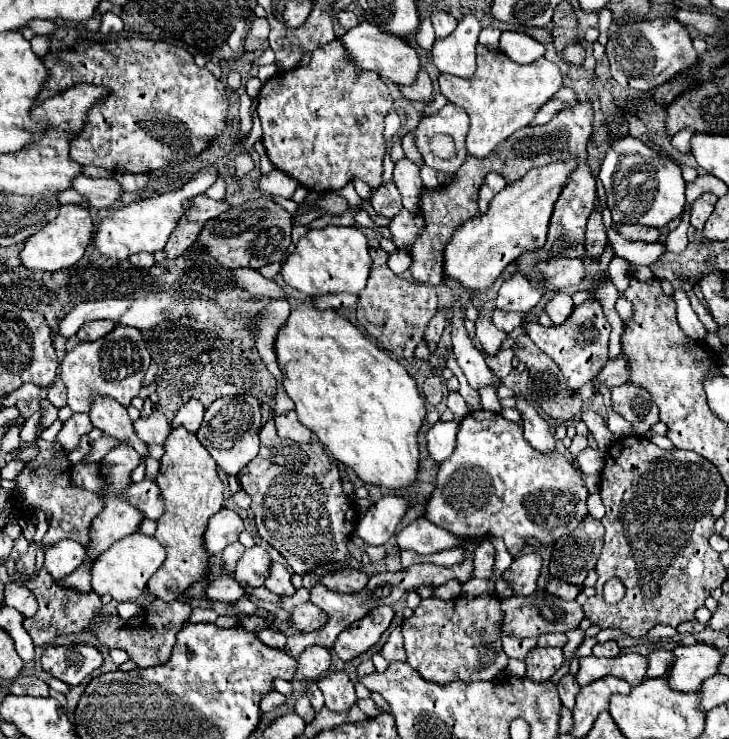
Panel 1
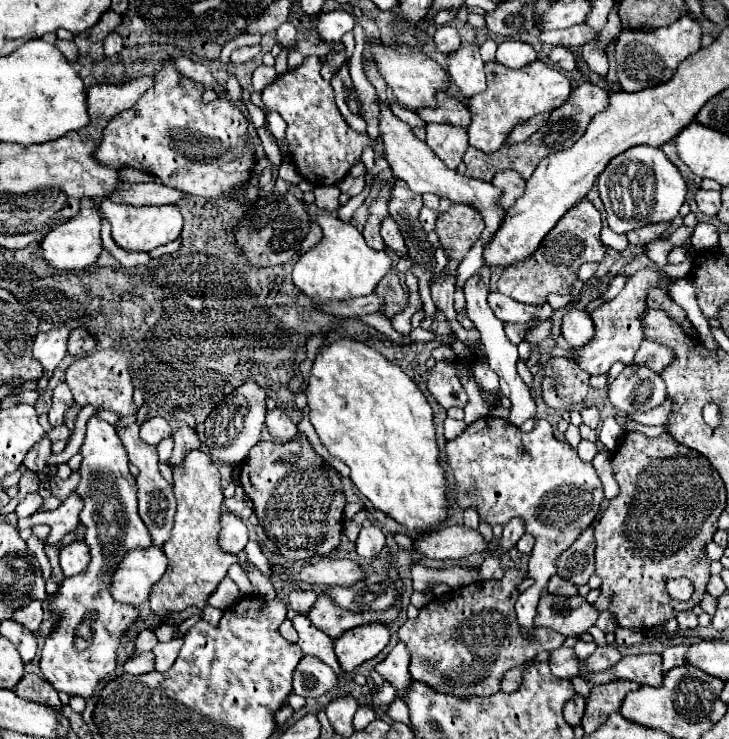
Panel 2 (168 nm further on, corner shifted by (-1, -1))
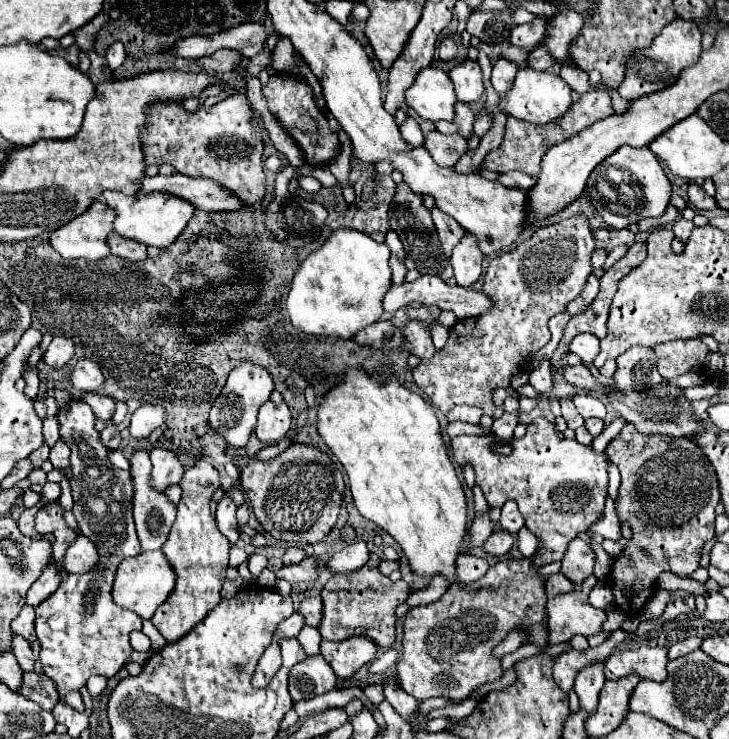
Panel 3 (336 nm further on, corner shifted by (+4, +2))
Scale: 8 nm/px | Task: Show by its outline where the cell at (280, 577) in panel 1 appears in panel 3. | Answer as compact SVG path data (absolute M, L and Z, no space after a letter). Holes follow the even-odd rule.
M309 597L309 599L301 601L297 611L305 617L307 625L319 627L319 621L323 617L323 601L321 601L321 597Z

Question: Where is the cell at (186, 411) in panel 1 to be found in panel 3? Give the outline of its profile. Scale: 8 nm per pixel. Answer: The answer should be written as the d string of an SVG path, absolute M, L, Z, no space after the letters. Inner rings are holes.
M153 449L151 451L151 463L153 463L151 487L157 493L165 493L167 487L177 485L181 481L183 467L181 467L175 451L169 451L169 449Z

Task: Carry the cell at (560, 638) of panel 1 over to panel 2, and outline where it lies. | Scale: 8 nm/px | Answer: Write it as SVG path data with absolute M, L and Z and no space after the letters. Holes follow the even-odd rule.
M506 570L502 580L480 580L422 606L418 618L406 620L398 630L410 652L410 676L450 696L492 696L500 690L500 678L506 670L530 662L538 652L560 648L566 636L552 630L532 628L532 634L520 636L514 602L518 598L516 586L522 580L522 572Z

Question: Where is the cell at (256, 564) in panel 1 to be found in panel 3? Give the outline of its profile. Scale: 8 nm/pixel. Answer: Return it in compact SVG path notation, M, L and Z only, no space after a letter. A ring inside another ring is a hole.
M291 547L283 555L283 563L299 563L307 557L307 551L303 547Z

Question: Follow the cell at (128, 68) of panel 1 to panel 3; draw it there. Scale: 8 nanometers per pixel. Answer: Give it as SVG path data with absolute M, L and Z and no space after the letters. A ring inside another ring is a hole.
M235 93L227 97L225 101L213 105L213 107L201 107L197 113L187 113L181 103L157 103L151 105L147 111L147 127L141 133L143 149L145 149L145 163L147 165L161 165L169 163L177 169L177 173L189 175L189 177L209 177L213 181L219 181L227 189L231 189L235 195L239 195L245 203L257 203L267 193L265 173L263 173L263 137L261 137L261 125L255 125L257 113L249 107L247 95Z

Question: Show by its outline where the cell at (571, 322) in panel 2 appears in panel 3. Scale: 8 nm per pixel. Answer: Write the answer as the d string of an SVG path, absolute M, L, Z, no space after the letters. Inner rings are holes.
M579 333L571 341L571 353L575 353L585 365L591 365L599 353L599 339L589 333Z

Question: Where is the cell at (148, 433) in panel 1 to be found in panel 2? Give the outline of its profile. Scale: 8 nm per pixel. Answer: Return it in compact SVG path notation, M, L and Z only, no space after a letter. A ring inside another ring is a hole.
M150 418L146 420L142 426L140 426L140 438L146 442L146 444L152 444L156 446L160 440L164 438L170 438L172 436L172 428L168 424L166 418Z

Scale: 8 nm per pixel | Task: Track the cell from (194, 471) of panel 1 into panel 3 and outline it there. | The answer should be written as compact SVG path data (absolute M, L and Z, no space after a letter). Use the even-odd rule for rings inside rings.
M199 459L193 467L183 473L181 489L183 497L177 507L177 519L173 523L169 539L163 545L163 553L167 555L177 573L177 585L171 597L155 611L151 619L151 623L159 629L167 643L175 643L185 637L185 633L189 633L199 621L203 621L203 617L207 617L207 613L215 605L219 605L221 587L225 583L225 571L229 567L229 541L217 529L209 507L211 495L219 489L217 469L209 461Z

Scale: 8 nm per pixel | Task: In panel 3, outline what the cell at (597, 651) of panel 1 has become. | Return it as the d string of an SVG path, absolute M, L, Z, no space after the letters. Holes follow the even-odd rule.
M595 663L595 665L587 665L585 669L581 669L581 673L575 679L575 693L579 697L581 709L587 711L589 715L595 713L597 709L597 699L599 699L599 691L605 683L605 675L603 675L603 663Z

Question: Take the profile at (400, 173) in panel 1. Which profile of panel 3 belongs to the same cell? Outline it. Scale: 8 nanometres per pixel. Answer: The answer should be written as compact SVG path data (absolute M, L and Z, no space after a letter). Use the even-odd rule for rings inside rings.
M399 183L399 187L397 187L397 195L395 195L395 199L391 203L391 211L389 211L389 223L405 247L407 269L417 269L419 273L437 275L439 271L443 271L447 267L445 253L441 251L441 243L437 239L437 229L431 221L431 211L423 205L423 197L419 193L413 193L407 183Z

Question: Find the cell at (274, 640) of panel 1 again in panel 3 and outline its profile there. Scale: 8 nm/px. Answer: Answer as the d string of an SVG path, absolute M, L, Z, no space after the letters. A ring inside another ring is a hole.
M299 613L291 615L289 619L285 619L285 621L279 625L279 629L277 629L277 633L275 633L275 641L283 639L283 637L297 637L299 631L303 629L303 625L305 625L303 615L299 615Z

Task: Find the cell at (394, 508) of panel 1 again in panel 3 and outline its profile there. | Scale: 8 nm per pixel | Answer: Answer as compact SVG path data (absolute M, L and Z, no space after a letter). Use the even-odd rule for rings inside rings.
M355 541L351 545L347 545L345 549L341 549L339 553L335 553L325 567L331 573L339 573L339 575L347 575L353 573L355 569L361 569L369 559L369 551L367 551L367 543L365 541Z

